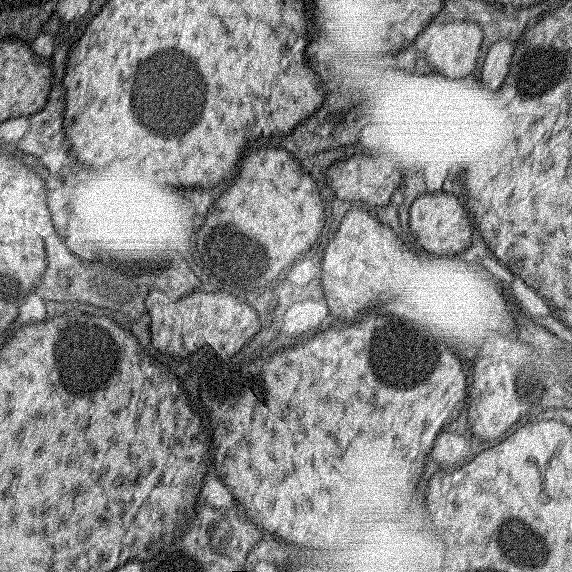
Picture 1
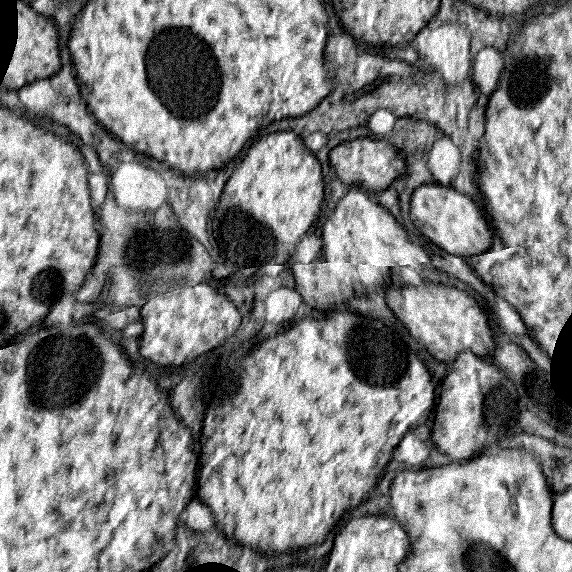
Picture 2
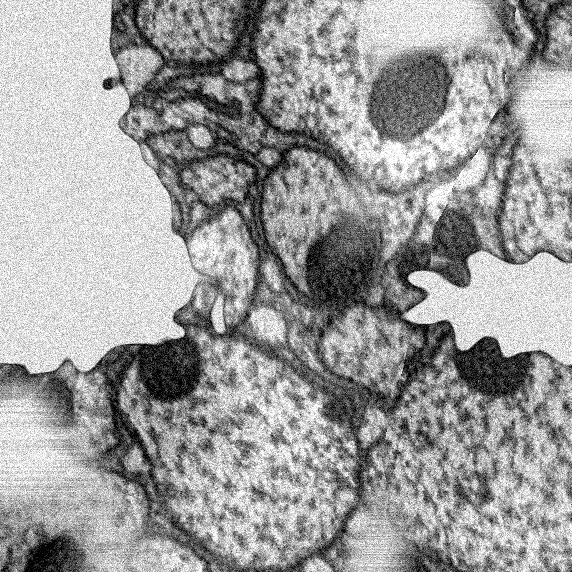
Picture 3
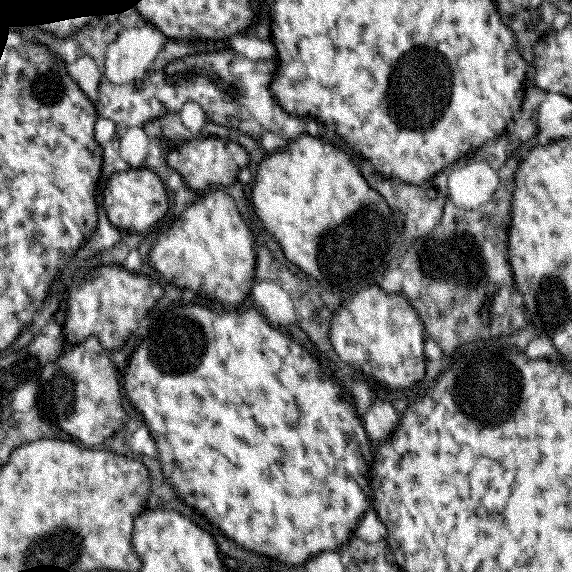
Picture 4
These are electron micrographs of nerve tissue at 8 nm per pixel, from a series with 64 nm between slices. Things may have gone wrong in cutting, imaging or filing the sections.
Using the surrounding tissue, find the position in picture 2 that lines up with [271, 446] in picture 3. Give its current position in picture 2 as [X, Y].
[283, 425]

